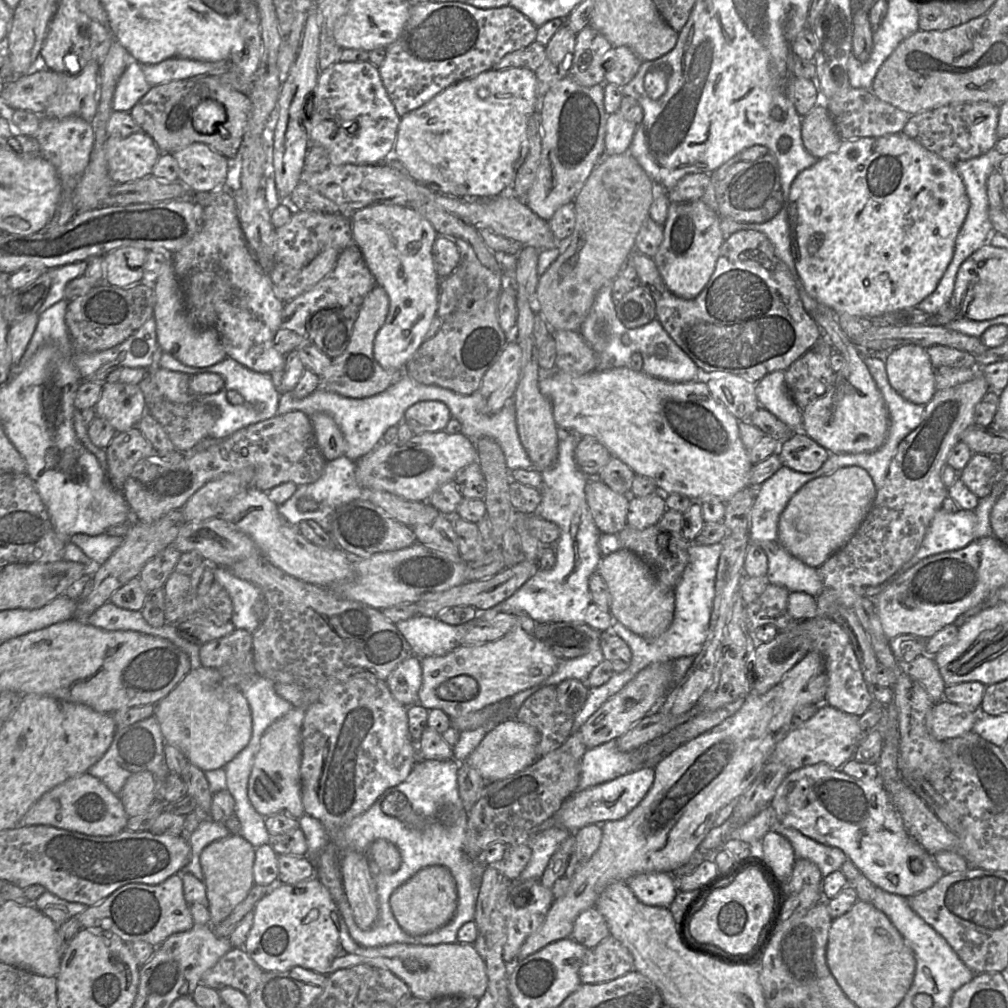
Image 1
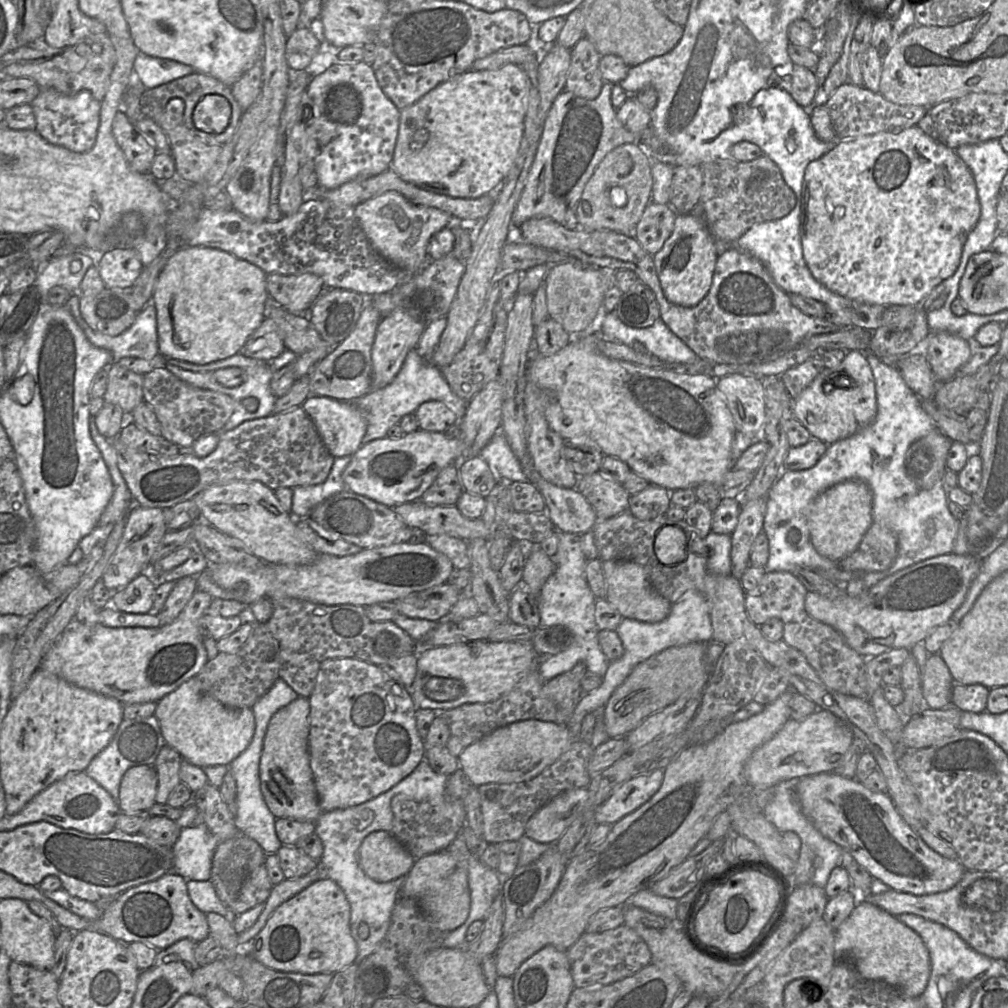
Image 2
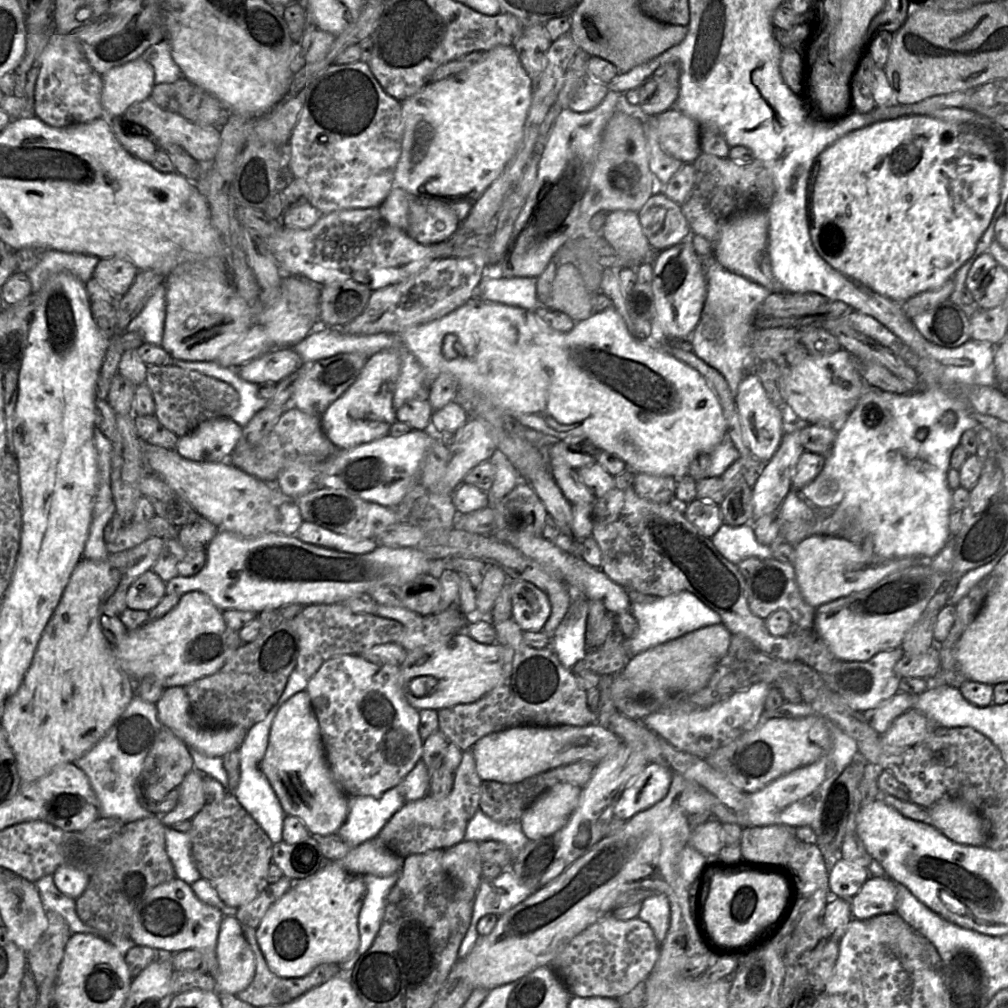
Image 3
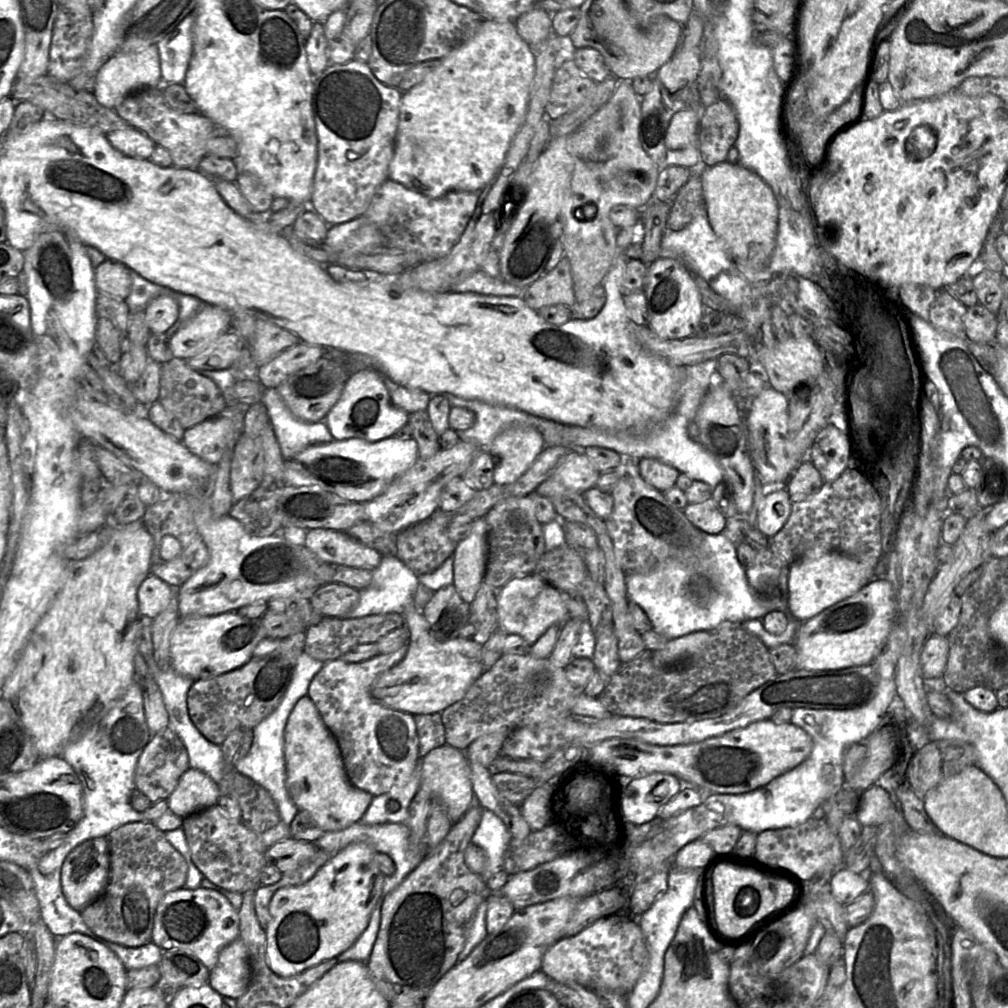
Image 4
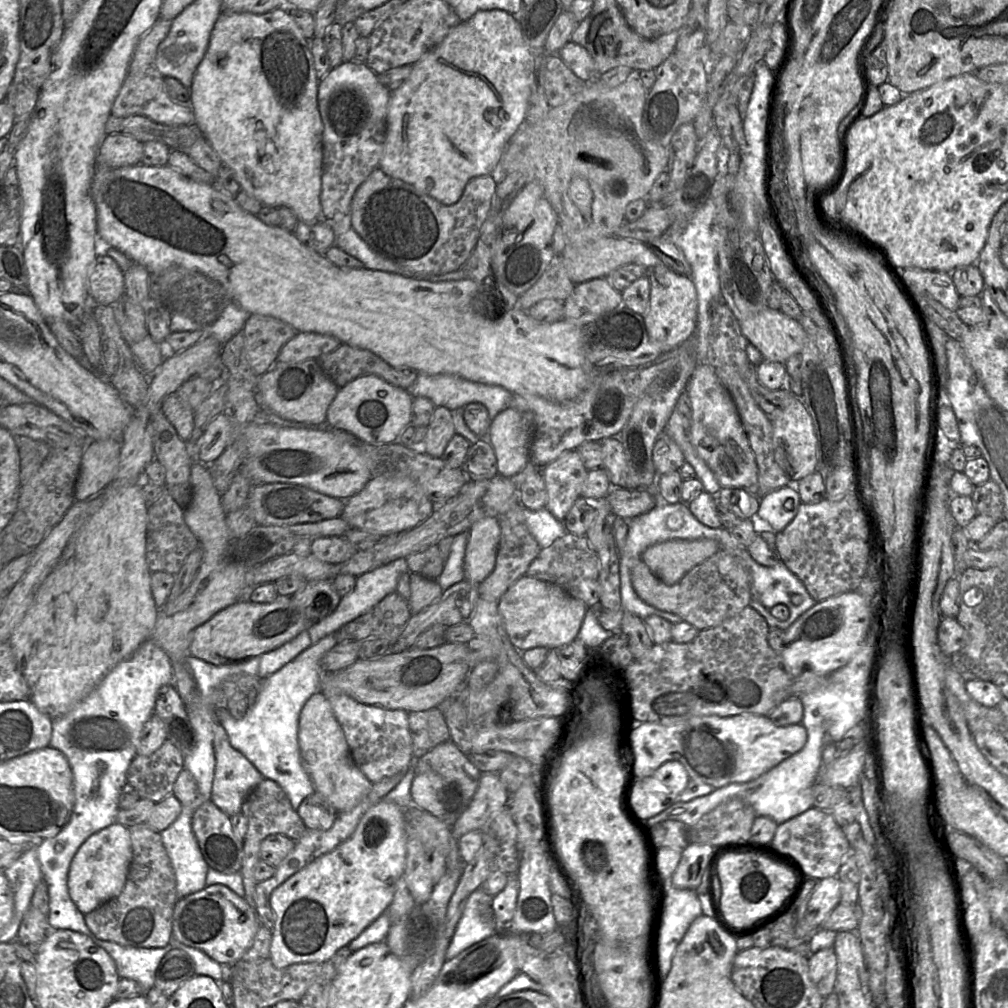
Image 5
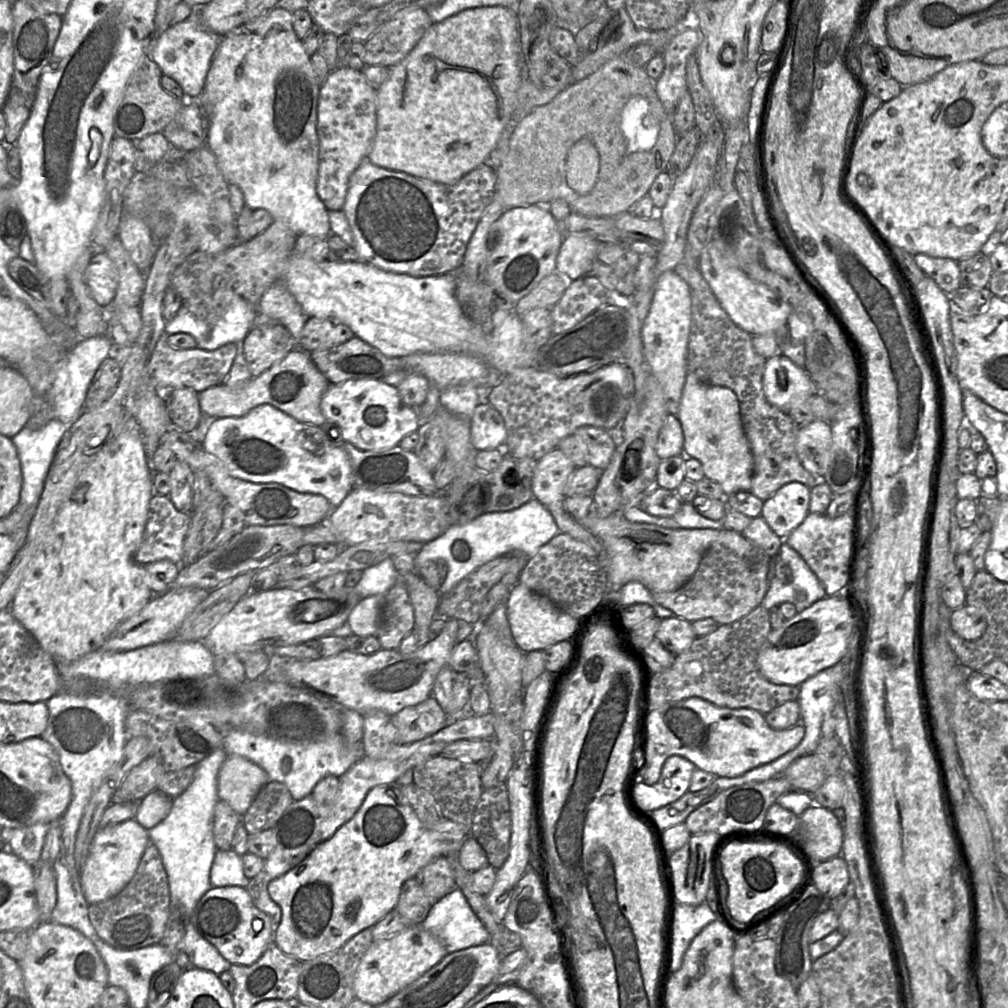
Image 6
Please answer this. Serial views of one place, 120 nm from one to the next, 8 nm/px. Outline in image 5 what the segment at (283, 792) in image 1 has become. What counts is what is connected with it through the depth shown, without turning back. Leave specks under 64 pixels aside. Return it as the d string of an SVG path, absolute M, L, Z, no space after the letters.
M321 692L312 695L300 712L298 745L302 765L312 780L315 793L321 794L337 813L351 811L368 795L372 783L354 763L343 730L332 711L327 697Z

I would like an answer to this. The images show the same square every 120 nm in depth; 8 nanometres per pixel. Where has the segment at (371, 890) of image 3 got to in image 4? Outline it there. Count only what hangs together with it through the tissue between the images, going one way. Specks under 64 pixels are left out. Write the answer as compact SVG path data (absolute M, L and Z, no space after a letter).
M381 896L371 914L369 924L361 936L356 940L353 946L340 954L338 962L358 961L367 962L376 941L381 921L381 905L383 896Z

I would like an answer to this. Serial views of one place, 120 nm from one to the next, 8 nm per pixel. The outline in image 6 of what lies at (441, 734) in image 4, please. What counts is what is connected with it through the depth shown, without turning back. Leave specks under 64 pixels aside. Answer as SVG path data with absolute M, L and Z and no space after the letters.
M433 694L425 701L409 706L391 716L396 727L396 742L410 744L425 739L448 725L446 713Z

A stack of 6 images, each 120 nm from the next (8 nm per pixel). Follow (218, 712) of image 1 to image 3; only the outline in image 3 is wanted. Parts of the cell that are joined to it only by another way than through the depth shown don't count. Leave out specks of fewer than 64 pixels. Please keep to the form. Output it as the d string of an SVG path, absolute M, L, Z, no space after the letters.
M172 686L164 689L156 703L156 710L162 726L171 729L190 749L210 757L223 757L226 753L237 750L248 730L240 726L210 727L201 724L194 717L188 696L182 686Z

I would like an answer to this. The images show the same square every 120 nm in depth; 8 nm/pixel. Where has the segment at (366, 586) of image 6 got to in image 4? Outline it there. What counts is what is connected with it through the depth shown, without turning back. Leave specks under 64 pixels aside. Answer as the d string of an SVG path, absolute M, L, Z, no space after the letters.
M383 555L379 565L372 570L370 585L360 590L358 604L343 618L358 618L371 614L399 613L403 614L408 604L413 602L419 576L415 574L404 562L394 555Z

